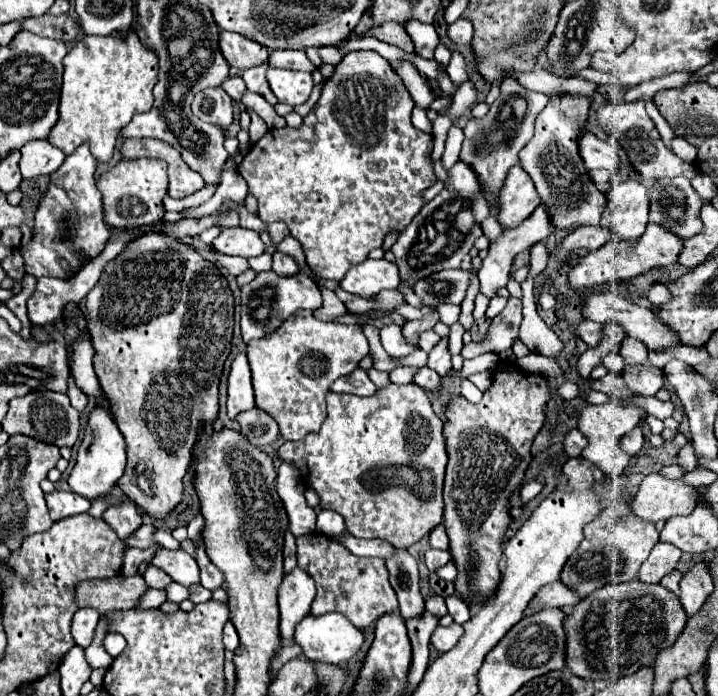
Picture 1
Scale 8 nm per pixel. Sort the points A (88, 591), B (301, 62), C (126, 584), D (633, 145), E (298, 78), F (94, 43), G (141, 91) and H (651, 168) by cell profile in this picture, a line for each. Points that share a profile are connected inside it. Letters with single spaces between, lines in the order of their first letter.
A C
B
D H
E
F G

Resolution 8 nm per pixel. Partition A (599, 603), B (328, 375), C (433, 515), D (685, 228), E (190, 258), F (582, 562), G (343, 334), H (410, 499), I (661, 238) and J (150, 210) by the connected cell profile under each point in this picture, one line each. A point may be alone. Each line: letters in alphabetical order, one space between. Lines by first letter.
A
B G
C H
D
E
F
I
J

